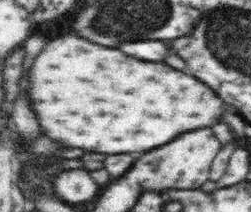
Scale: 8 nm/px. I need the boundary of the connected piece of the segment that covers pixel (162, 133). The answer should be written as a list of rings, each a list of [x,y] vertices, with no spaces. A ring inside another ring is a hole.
[[[74,35],[56,37],[46,43],[30,69],[30,97],[46,136],[64,147],[80,147],[86,152],[90,152],[90,147],[100,149],[92,153],[146,153],[166,145],[166,141],[172,141],[178,133],[186,133],[186,129],[211,128],[224,115],[223,99],[197,77],[162,63],[128,57],[120,49],[94,45]]]

